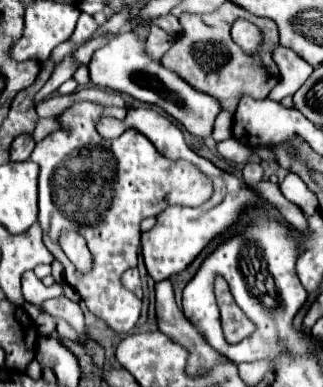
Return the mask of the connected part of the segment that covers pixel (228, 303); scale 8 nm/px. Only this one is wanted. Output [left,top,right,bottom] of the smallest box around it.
[214,277,254,343]

